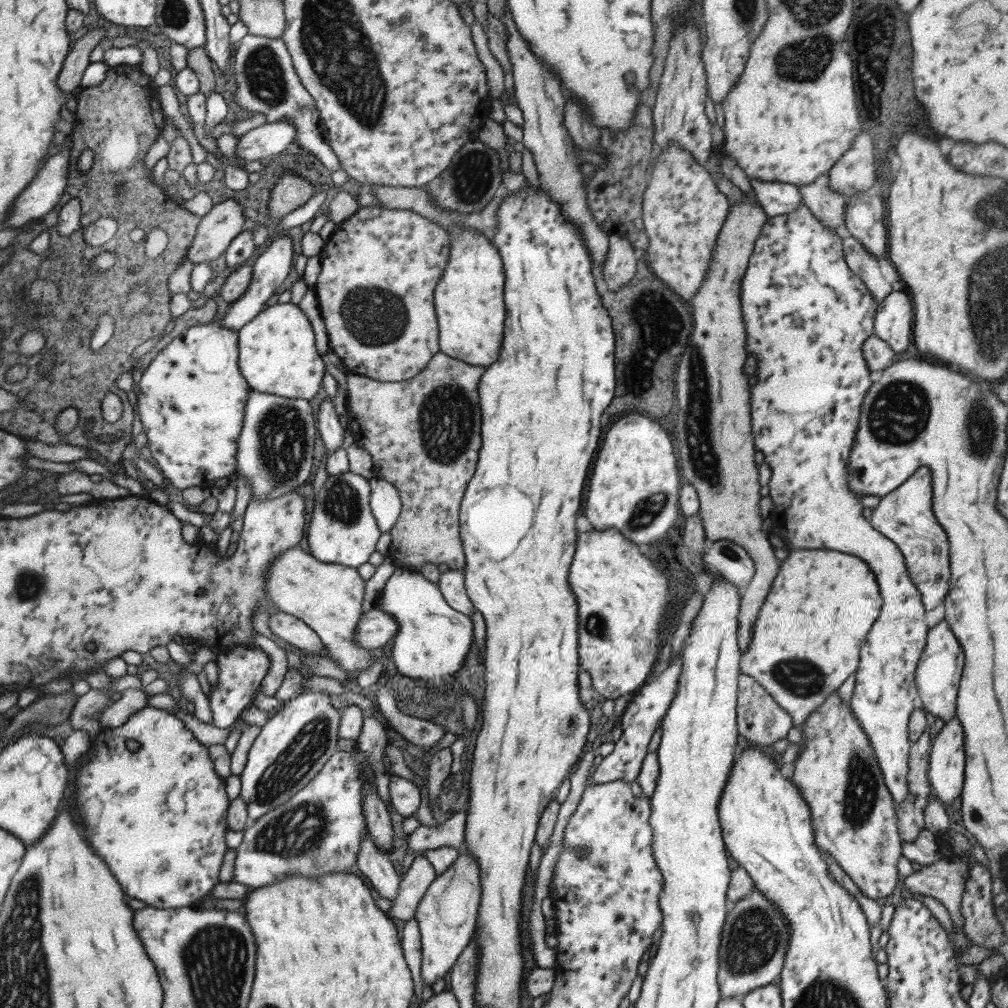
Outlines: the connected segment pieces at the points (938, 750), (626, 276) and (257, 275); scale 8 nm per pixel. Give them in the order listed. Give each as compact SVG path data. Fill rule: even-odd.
M955 716L943 724L943 728L936 733L933 742L930 742L927 772L928 784L937 800L951 804L954 798L961 796L961 787L965 766L964 737L961 724Z
M616 235L608 236L608 244L609 249L599 277L605 282L609 291L615 292L635 277L639 252L635 251L627 240Z
M280 236L261 253L252 265L253 277L247 286L247 290L241 294L242 296L230 304L229 310L221 318L221 325L227 329L239 330L246 322L253 319L255 315L263 310L263 303L265 303L277 286L285 280L285 277L291 270L293 264L293 242L289 236Z

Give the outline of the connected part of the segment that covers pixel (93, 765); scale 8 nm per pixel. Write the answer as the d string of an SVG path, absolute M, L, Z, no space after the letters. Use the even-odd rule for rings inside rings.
M149 706L141 708L139 712L135 712L119 728L114 730L101 728L100 734L91 740L87 756L84 760L81 760L81 765L77 766L77 770L75 770L76 778L73 780L71 800L73 812L76 816L76 824L80 828L80 834L81 830L83 830L82 835L87 838L85 841L103 859L103 862L109 866L111 874L117 879L117 883L121 885L121 891L123 891L125 896L136 898L141 900L141 902L145 902L146 905L158 909L194 907L204 896L209 895L211 886L218 882L217 873L219 872L219 866L221 866L223 855L228 849L225 846L223 835L227 829L226 810L229 802L225 793L225 780L215 774L213 763L207 753L207 748L197 742L193 734L185 728L179 718L165 710ZM126 740L134 740L139 744L139 748L137 750L127 750L127 746L125 746Z

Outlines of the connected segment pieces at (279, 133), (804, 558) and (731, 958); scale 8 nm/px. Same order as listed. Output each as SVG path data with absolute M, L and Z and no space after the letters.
M289 121L264 123L237 138L235 158L261 161L285 150L295 141L295 129Z
M829 549L792 550L793 552L789 552L789 556L781 562L779 572L777 572L775 580L772 580L773 584L771 584L771 590L769 590L769 594L765 596L765 600L763 600L759 612L757 612L757 618L755 618L755 622L753 622L753 626L751 626L751 640L749 640L749 646L745 648L745 652L740 652L739 672L741 675L750 678L750 680L759 683L761 688L765 689L767 694L771 695L773 701L789 714L792 726L799 727L804 723L807 716L810 716L810 713L817 709L819 704L825 701L825 698L829 697L831 693L834 693L837 688L841 686L841 683L851 672L856 671L860 646L864 643L873 621L879 614L882 600L879 594L877 581L875 581L875 576L873 576L873 573L867 568L867 564L865 564L863 560L857 560L855 556L849 556L849 554L831 552Z
M753 889L741 900L735 902L725 916L721 928L721 942L717 948L717 985L719 1000L743 995L755 988L767 986L779 978L783 968L785 950L789 944L789 927L783 915L773 903L769 903L761 892Z

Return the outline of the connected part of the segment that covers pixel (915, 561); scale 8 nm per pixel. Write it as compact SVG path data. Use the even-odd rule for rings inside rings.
M921 466L907 480L880 497L868 518L871 527L895 543L903 555L907 574L920 594L925 611L941 604L949 590L950 564L947 536L933 517L934 486L929 468Z

